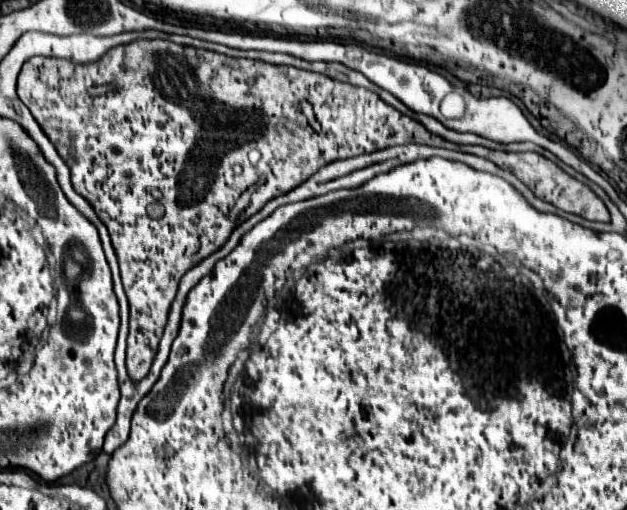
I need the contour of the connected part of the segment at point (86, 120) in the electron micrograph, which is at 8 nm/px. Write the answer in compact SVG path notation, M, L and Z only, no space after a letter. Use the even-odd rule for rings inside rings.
M168 40L128 42L108 50L98 62L88 64L34 56L22 66L18 76L18 96L70 166L74 190L94 206L98 218L110 232L124 292L130 302L126 368L132 382L140 382L152 366L170 304L184 272L218 250L230 232L240 222L256 214L268 200L290 192L328 162L408 142L442 146L494 160L500 168L510 170L526 182L540 200L546 200L564 212L596 222L610 220L604 202L584 182L572 178L556 162L536 152L512 154L492 152L484 146L458 146L428 132L420 122L400 114L370 90L292 66L230 58L202 48L172 44ZM94 86L110 86L110 90L104 94L90 94L88 90ZM302 102L312 106L318 122L316 126L304 116L300 108ZM250 150L260 152L260 160L256 164L248 160ZM234 164L242 166L242 174L232 172ZM154 188L162 192L160 202L166 208L162 218L150 218L146 212L148 204L154 200Z

